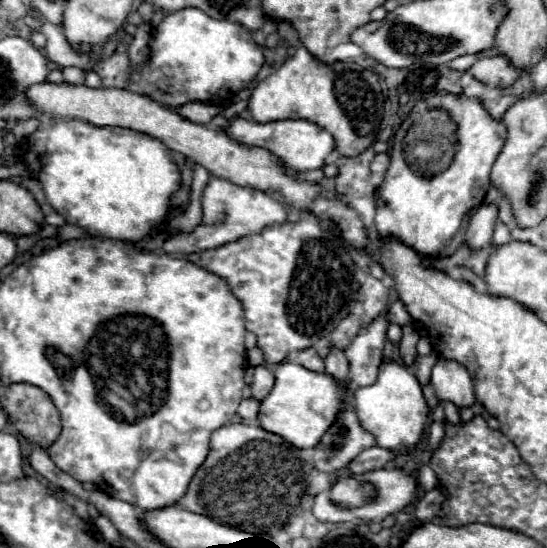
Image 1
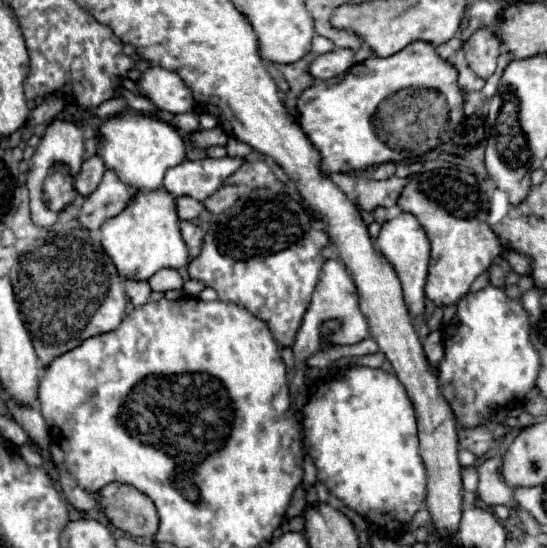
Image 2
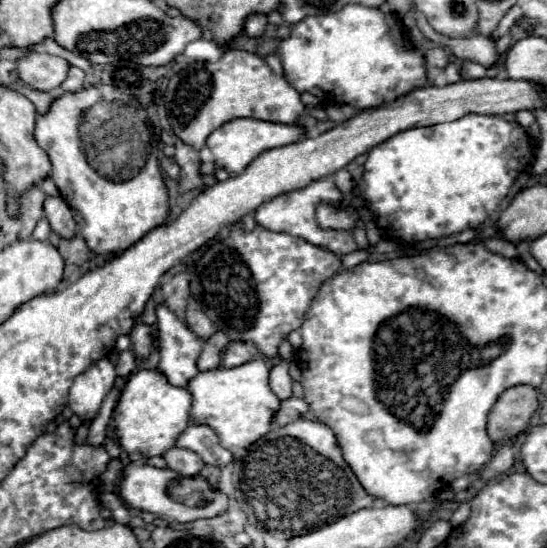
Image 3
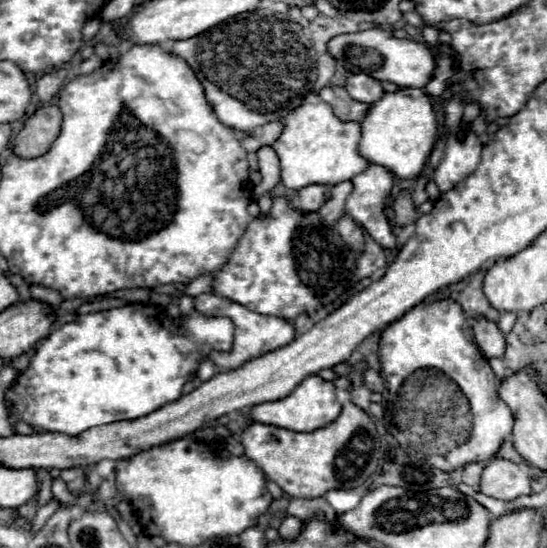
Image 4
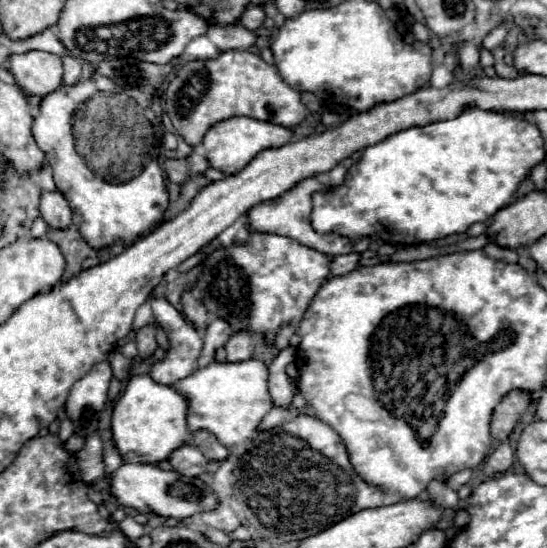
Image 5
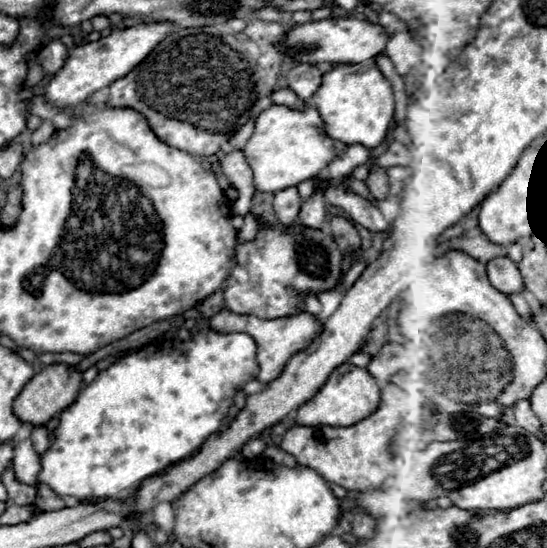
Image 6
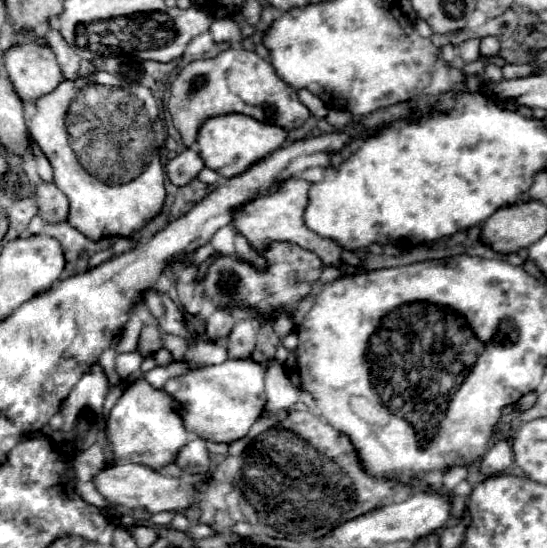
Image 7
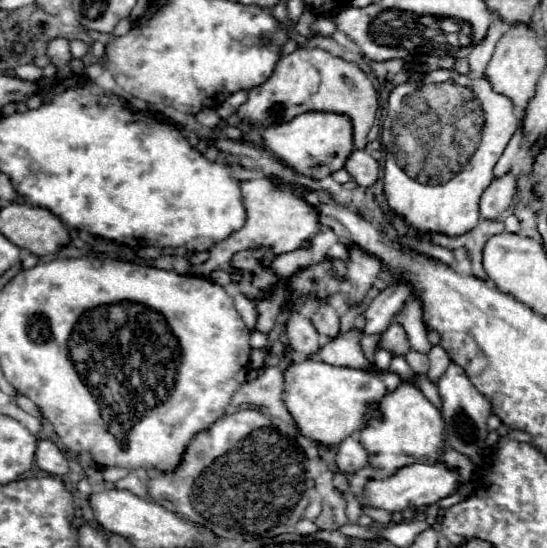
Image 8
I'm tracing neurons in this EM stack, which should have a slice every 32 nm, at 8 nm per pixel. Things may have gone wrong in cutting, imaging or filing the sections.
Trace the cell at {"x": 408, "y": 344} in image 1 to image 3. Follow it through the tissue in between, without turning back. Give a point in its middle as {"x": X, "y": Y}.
{"x": 141, "y": 335}

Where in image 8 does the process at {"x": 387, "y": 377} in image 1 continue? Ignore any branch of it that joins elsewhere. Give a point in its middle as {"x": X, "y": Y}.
{"x": 408, "y": 429}

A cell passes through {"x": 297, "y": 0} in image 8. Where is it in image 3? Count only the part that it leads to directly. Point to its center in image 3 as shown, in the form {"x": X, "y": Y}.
{"x": 256, "y": 24}

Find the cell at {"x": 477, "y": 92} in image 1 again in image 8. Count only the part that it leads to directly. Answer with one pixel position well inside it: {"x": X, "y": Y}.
{"x": 481, "y": 54}

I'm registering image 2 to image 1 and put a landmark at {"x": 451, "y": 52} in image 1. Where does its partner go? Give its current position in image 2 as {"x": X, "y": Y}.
{"x": 500, "y": 101}

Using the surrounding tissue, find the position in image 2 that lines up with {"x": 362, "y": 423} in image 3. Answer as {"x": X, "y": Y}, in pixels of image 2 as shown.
{"x": 122, "y": 359}

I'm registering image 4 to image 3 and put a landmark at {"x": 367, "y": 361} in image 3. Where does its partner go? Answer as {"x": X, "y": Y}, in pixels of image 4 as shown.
{"x": 181, "y": 186}

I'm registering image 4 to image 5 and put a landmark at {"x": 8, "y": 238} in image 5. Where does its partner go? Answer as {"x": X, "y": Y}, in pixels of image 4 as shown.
{"x": 539, "y": 313}

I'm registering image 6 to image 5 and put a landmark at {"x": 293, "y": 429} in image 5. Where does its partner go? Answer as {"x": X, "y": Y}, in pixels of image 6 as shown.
{"x": 214, "y": 136}

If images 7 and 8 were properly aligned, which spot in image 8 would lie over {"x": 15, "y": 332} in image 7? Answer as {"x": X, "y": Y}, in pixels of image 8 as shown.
{"x": 531, "y": 332}

